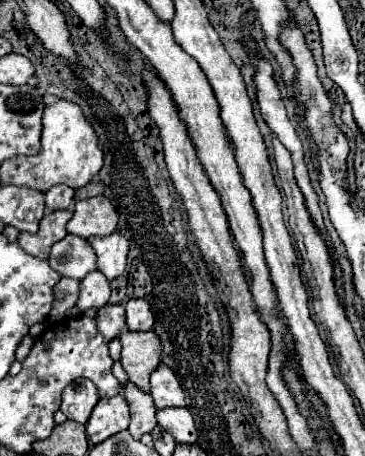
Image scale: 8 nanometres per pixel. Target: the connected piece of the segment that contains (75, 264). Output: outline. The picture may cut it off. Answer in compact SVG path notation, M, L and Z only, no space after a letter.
M66 235L62 241L54 243L50 253L50 267L60 275L72 277L78 281L98 269L96 255L90 243L74 235Z

